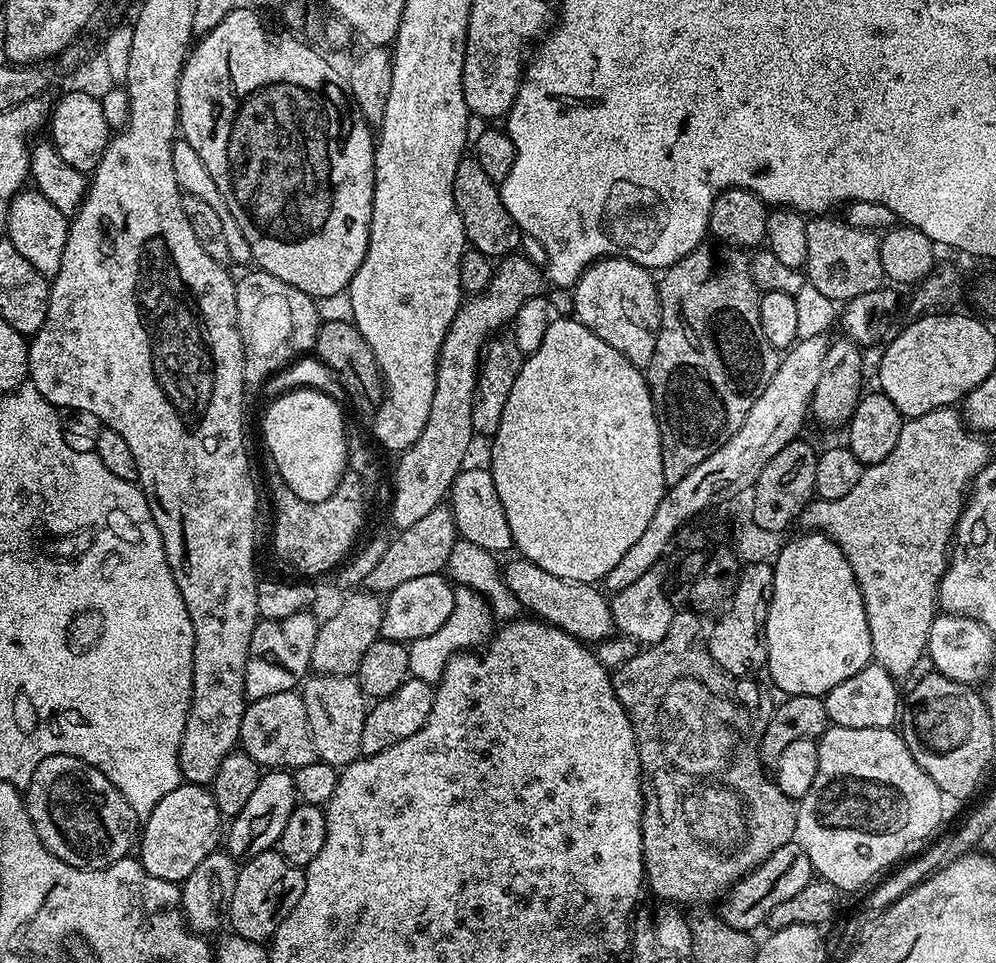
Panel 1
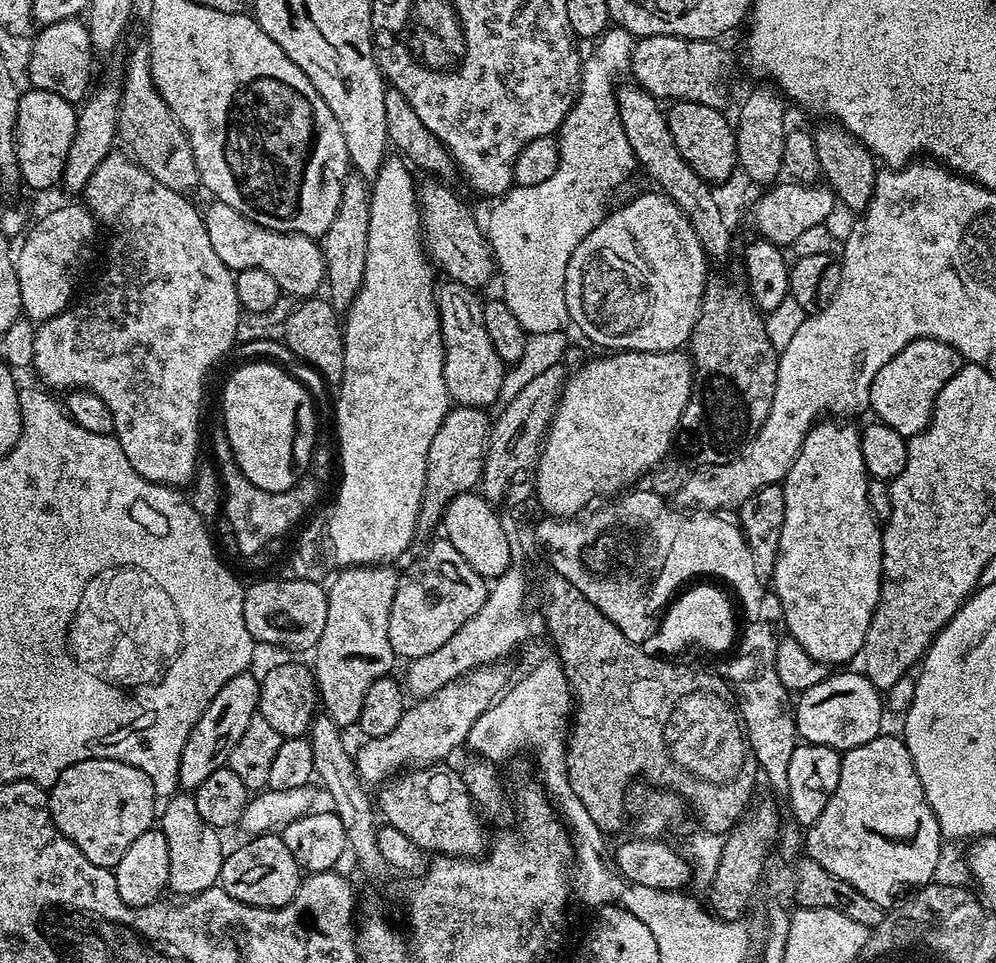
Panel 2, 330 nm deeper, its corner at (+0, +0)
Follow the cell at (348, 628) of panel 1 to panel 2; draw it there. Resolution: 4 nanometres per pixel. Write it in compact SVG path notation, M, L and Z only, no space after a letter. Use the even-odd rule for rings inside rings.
M449 407L426 458L426 482L416 515L416 532L431 537L432 531L441 527L444 511L458 494L473 491L479 485L484 469L484 449L488 447L489 413L482 408Z

